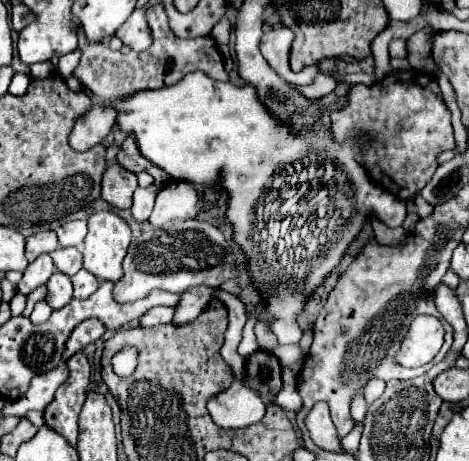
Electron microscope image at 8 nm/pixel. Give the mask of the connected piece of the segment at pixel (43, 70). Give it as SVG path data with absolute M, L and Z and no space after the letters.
M49 61L30 65L30 76L33 79L44 79L55 72L55 68Z

